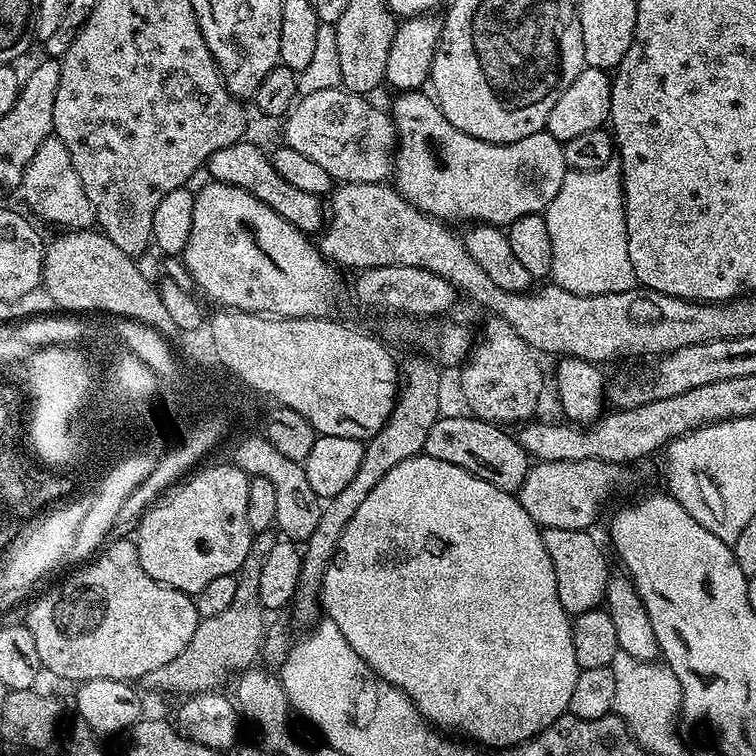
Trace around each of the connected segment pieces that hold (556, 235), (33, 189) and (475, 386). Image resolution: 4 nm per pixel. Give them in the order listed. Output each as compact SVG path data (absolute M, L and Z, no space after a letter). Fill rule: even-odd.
M614 158L602 170L569 171L562 178L562 190L554 194L554 202L544 209L546 230L550 230L550 246L554 246L551 279L574 294L606 294L637 287L634 266L630 266L630 250L626 242L624 213L624 183L620 177L620 162Z
M55 134L44 140L42 146L38 146L34 158L30 158L26 166L18 188L19 191L24 191L24 200L29 208L27 211L33 217L41 216L48 223L57 224L60 230L88 230L96 224L94 206L90 206L86 190L82 190L82 178L78 178L74 162L70 162L70 150L62 146Z
M488 318L484 337L475 341L460 372L460 392L468 403L467 411L479 420L501 426L523 425L537 415L540 395L544 392L544 372L540 369L537 353L506 322Z

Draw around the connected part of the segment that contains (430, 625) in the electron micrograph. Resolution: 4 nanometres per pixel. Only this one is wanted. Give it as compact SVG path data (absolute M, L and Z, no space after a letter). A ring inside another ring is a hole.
M423 454L411 456L406 462L398 462L398 466L370 490L354 518L346 522L342 538L338 538L336 553L324 575L320 600L327 619L342 630L342 638L350 642L354 654L365 660L386 682L405 692L426 720L449 733L469 736L464 738L503 750L531 740L568 712L570 694L574 694L574 682L578 682L581 668L574 658L572 620L562 602L558 602L558 582L554 582L554 566L542 542L542 529L526 510L522 510L513 493L498 490L498 486L490 486L490 482L482 482L482 478L458 466L450 466L450 462L438 462L438 458Z

